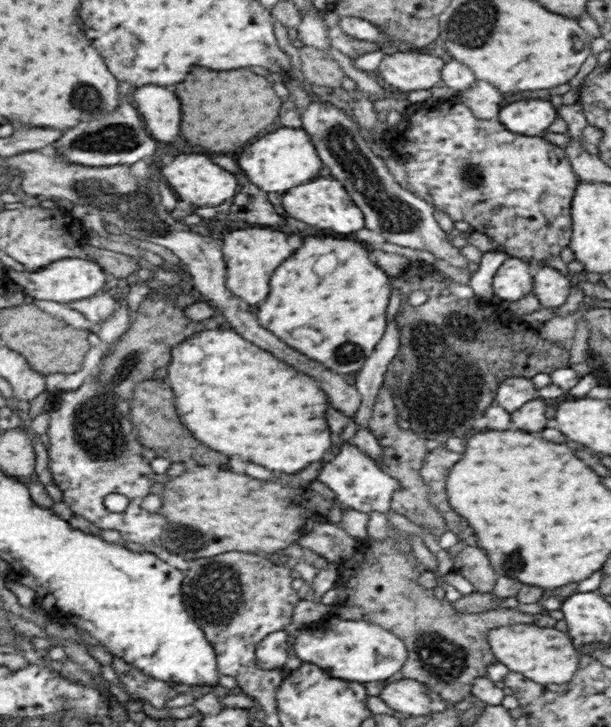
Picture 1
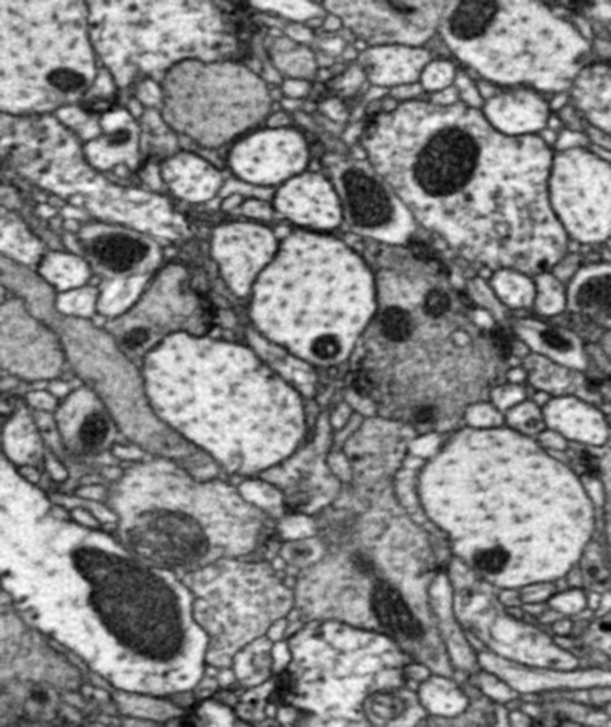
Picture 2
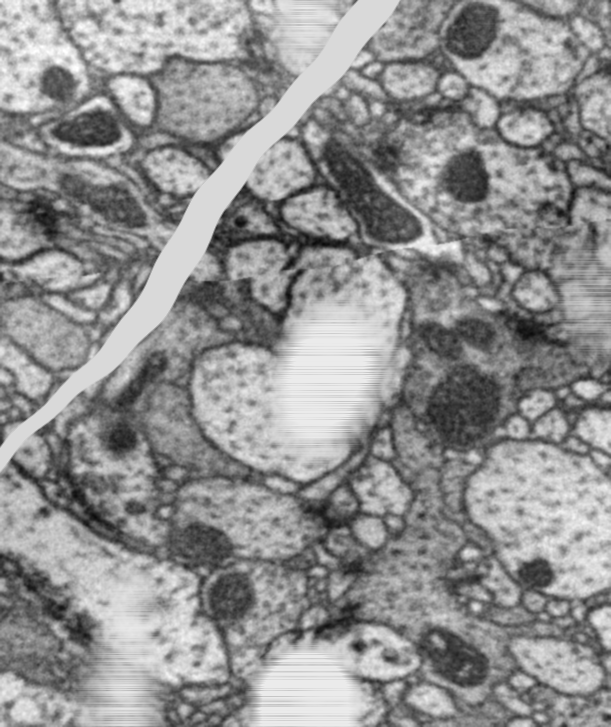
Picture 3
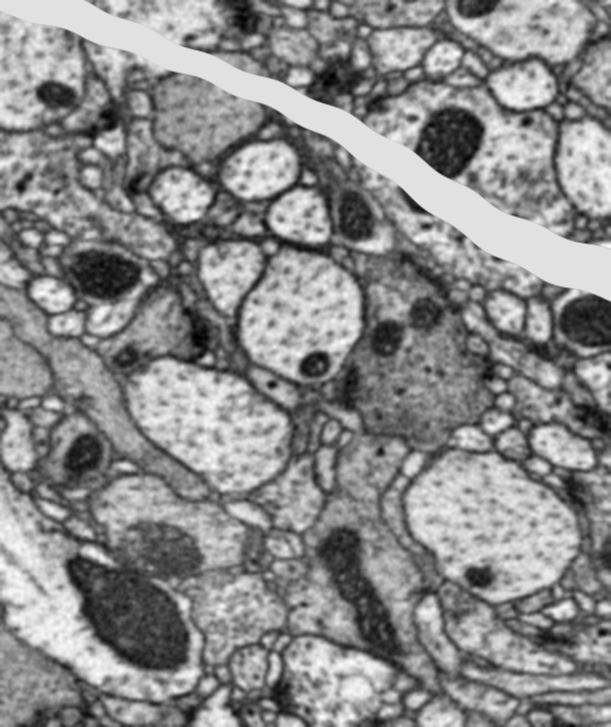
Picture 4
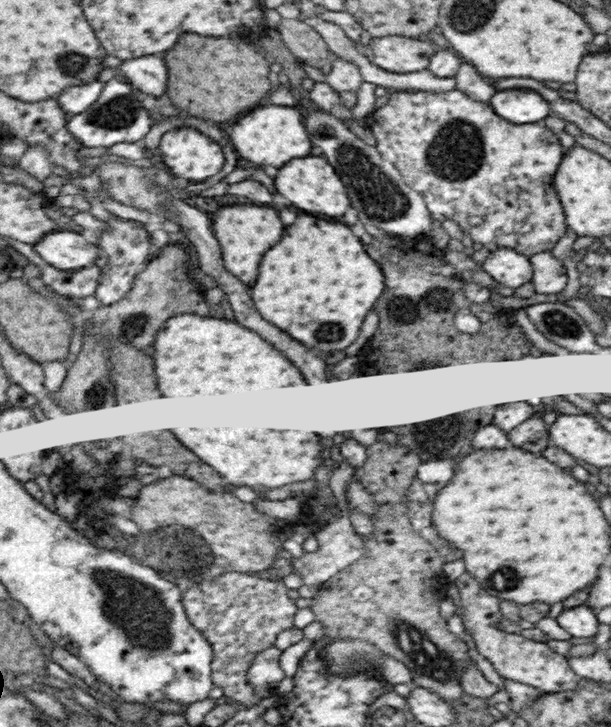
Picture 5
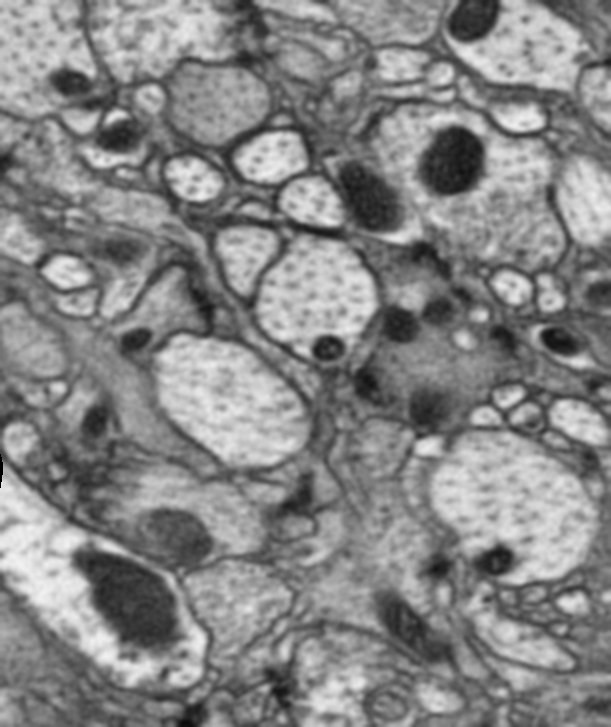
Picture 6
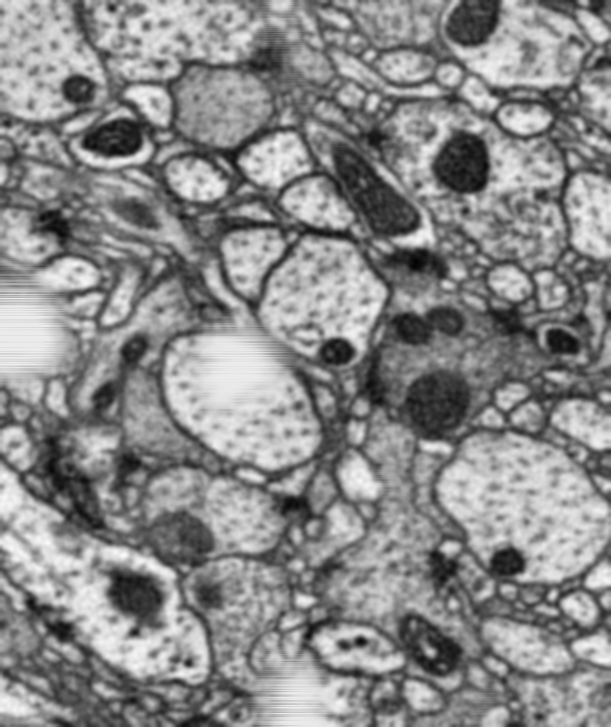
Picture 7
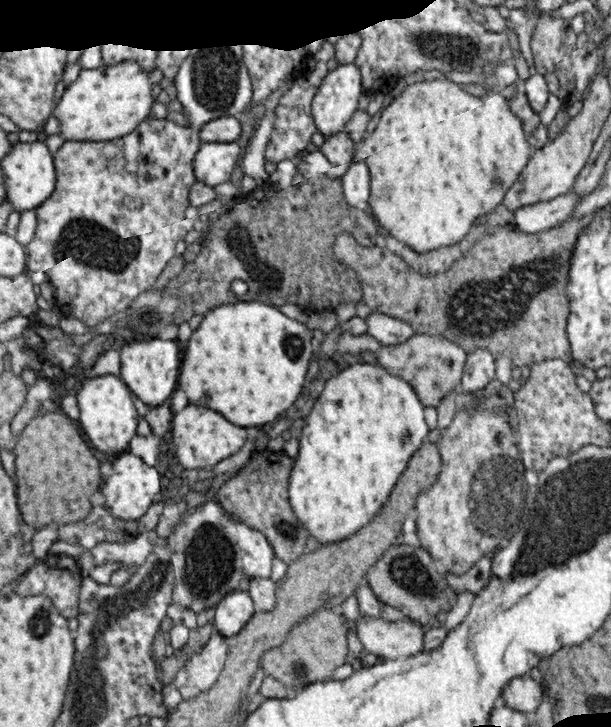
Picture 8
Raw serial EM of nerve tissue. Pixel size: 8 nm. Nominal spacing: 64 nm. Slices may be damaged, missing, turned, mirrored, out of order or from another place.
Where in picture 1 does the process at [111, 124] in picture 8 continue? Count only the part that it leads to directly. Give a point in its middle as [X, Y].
[604, 226]

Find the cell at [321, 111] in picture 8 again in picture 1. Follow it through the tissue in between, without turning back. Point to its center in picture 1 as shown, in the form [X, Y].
[591, 422]

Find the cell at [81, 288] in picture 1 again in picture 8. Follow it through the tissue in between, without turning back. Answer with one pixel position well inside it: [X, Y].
[232, 611]

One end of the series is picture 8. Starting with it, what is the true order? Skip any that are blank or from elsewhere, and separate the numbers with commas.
8, 4, 2, 6, 5, 7, 3, 1

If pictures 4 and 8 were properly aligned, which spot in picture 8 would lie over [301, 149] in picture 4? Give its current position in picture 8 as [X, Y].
[87, 371]

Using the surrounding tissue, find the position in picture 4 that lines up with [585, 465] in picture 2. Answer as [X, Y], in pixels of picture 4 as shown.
[575, 490]

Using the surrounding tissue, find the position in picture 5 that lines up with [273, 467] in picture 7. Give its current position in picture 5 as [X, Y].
[275, 486]

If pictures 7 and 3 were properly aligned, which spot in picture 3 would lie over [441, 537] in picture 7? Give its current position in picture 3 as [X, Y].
[463, 546]

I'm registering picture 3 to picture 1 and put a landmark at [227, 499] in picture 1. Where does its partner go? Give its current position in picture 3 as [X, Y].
[249, 508]

